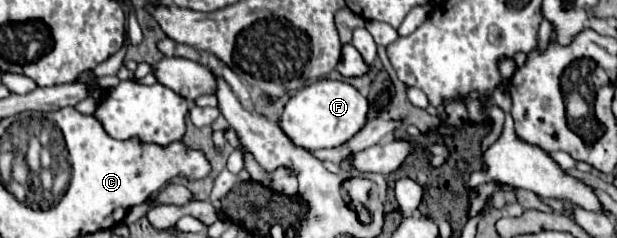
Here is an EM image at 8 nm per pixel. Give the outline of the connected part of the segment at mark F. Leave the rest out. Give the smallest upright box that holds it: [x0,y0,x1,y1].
[279,79,369,151]

